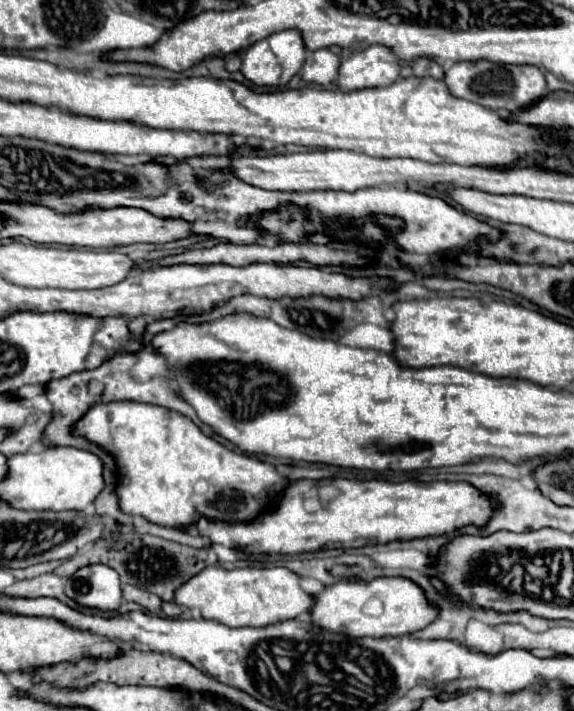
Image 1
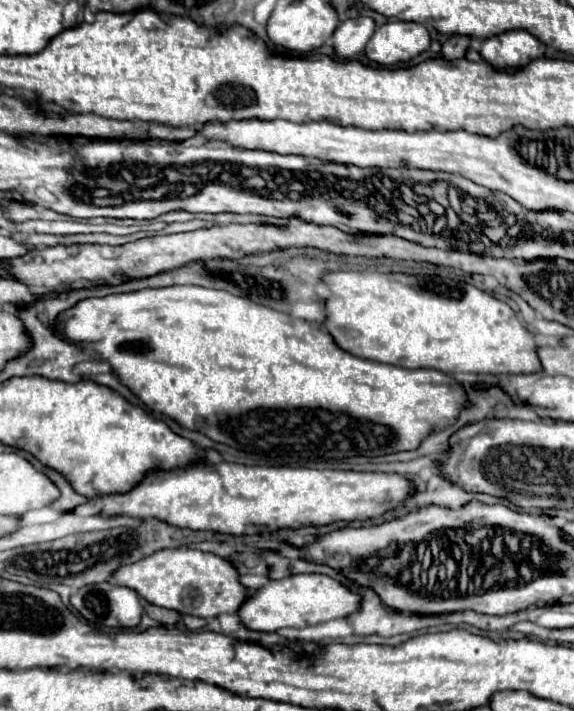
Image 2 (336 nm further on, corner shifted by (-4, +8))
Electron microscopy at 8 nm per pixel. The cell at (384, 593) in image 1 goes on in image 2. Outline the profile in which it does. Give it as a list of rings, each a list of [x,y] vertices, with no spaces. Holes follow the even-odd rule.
[[[294,574],[282,580],[270,580],[258,592],[250,594],[238,610],[244,626],[258,632],[276,632],[280,628],[308,628],[336,618],[346,618],[362,610],[362,596],[326,574]]]

